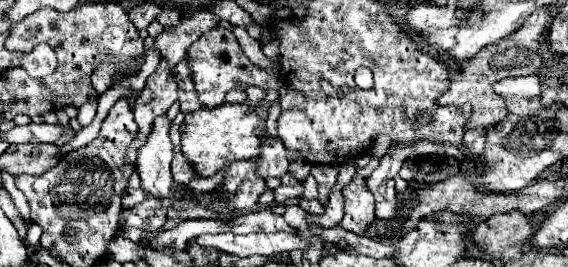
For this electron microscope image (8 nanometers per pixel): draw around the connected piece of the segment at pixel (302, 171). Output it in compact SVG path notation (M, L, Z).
M295 159L295 161L289 165L289 171L291 171L299 181L305 181L305 177L307 177L309 171L311 171L311 163L307 163L305 159Z

